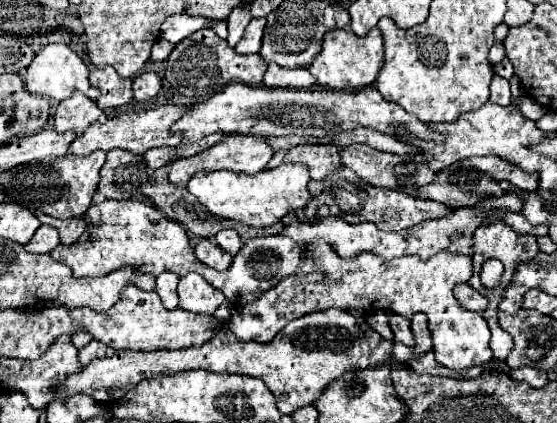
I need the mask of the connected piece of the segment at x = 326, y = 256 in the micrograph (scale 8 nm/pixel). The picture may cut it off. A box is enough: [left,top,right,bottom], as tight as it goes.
[227,239,491,371]

